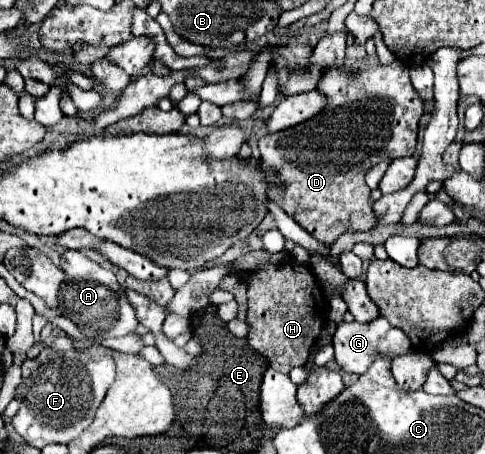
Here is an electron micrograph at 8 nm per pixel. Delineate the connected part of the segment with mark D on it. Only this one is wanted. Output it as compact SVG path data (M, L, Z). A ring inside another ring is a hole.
M394 61L392 65L370 65L370 63L362 63L358 71L350 71L346 69L346 65L334 65L326 71L326 77L322 77L322 85L318 85L320 93L326 97L326 109L322 109L318 115L314 115L312 119L296 125L296 127L290 127L286 131L278 131L274 135L264 135L260 141L258 141L258 149L260 149L260 167L266 169L266 171L272 171L276 173L280 181L280 185L270 185L268 187L268 197L278 203L298 225L302 225L314 239L326 243L326 245L332 245L334 239L338 239L342 233L346 231L366 231L366 229L372 229L376 227L376 213L372 209L372 205L356 205L356 187L362 187L366 185L364 183L364 177L368 173L368 169L382 161L382 157L400 157L400 155L412 155L416 151L416 133L418 133L418 121L422 117L422 103L420 103L420 97L416 93L416 89L412 87L410 83L410 75L408 75L408 67L402 63L402 61Z

